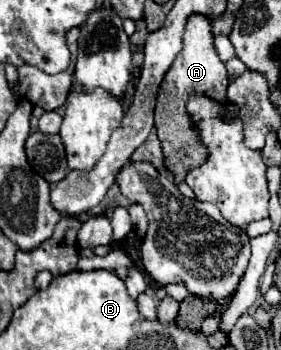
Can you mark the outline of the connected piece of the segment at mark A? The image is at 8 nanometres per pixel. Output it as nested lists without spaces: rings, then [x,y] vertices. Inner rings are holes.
[[[194,16],[190,18],[184,34],[184,48],[176,56],[172,68],[164,76],[160,90],[158,90],[158,100],[156,100],[156,130],[158,138],[162,142],[162,152],[164,152],[164,166],[168,166],[168,172],[174,176],[174,180],[180,184],[184,182],[186,174],[198,166],[202,166],[208,158],[208,150],[202,144],[202,138],[192,124],[192,118],[186,110],[186,102],[190,100],[192,94],[204,94],[220,104],[226,102],[226,88],[228,88],[228,76],[226,76],[226,66],[220,62],[214,44],[212,44],[212,24],[204,16]]]

